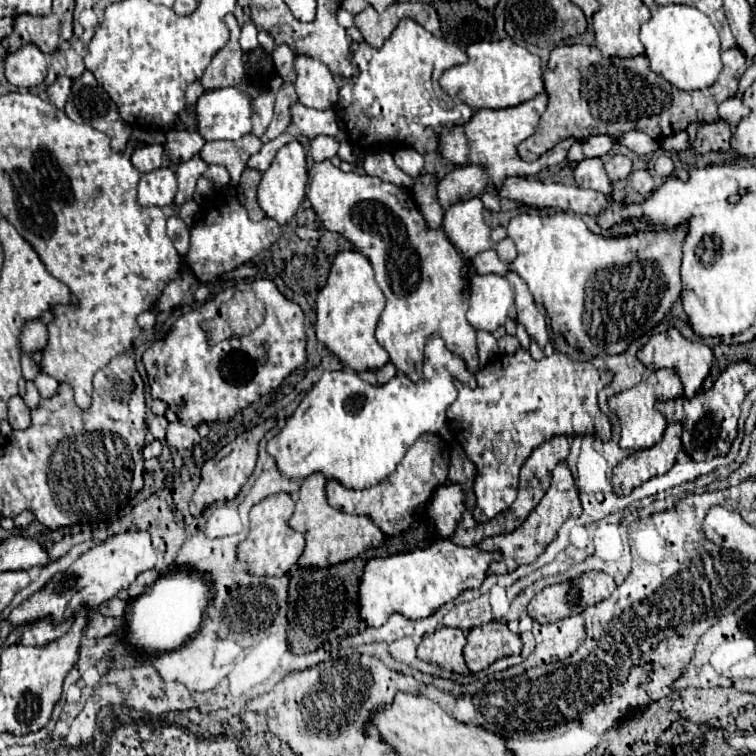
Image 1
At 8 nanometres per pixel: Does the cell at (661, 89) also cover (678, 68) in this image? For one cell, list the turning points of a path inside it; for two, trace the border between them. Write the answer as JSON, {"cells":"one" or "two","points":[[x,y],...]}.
{"cells":"two","points":[[645,54],[648,58],[650,69],[653,72],[664,77],[674,87],[688,92],[705,89],[716,82],[722,70],[721,51]]}

